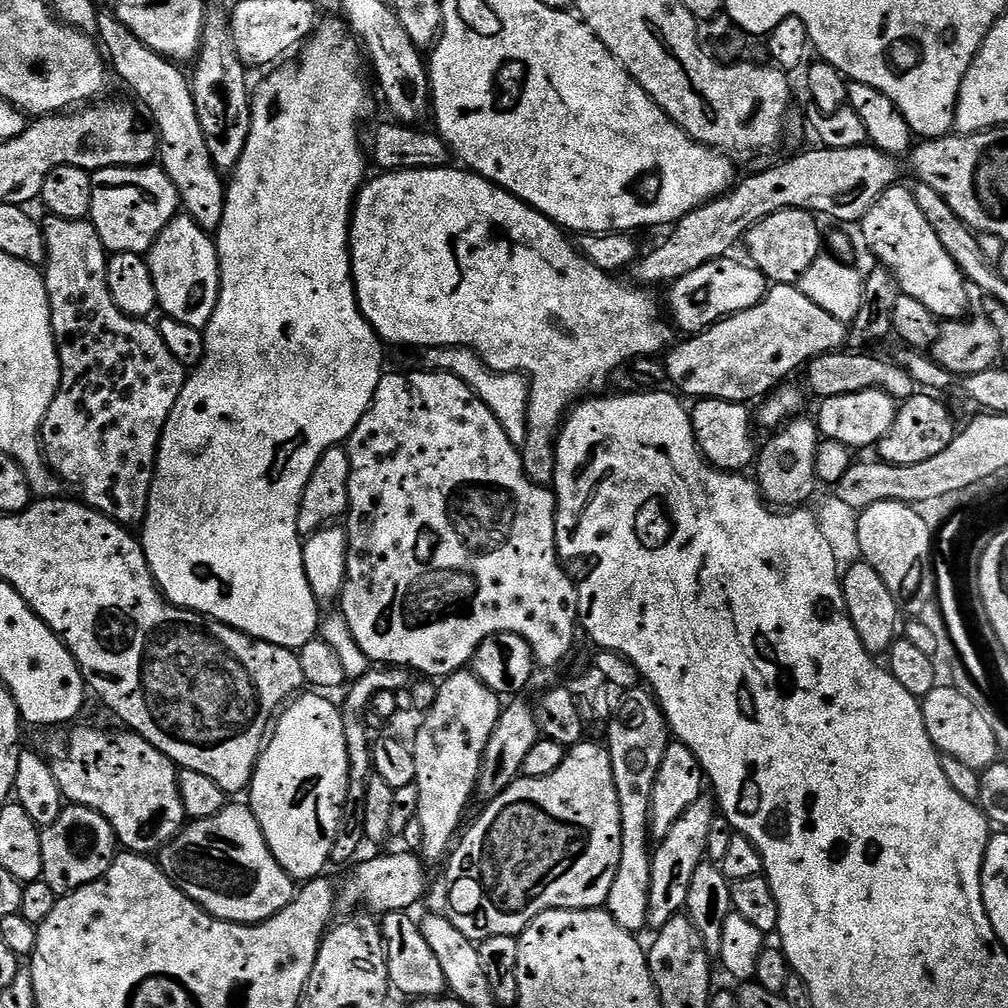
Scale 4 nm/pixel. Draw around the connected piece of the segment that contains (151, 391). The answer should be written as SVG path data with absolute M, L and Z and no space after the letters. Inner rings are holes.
M51 214L45 215L45 220L42 220L42 227L44 230L44 241L48 247L48 258L42 268L42 275L44 277L44 284L48 287L48 301L50 302L50 314L52 315L52 329L56 335L56 346L60 350L60 388L56 391L56 396L50 402L50 410L46 414L44 419L44 425L40 428L40 438L42 441L42 447L44 450L44 458L49 468L60 477L61 481L65 485L68 484L73 488L75 495L79 497L83 503L87 504L89 508L92 508L95 512L101 512L102 515L108 516L111 520L116 521L118 524L125 526L133 526L132 524L139 525L143 521L144 515L148 512L148 495L152 489L152 479L156 473L156 454L160 450L160 436L164 432L166 422L170 418L170 414L174 410L174 406L178 402L178 398L182 394L184 389L184 381L186 379L186 369L182 366L182 362L178 362L178 358L174 358L174 354L170 354L170 350L166 350L166 342L162 342L162 334L159 327L155 323L149 322L144 318L137 318L134 316L128 316L122 310L118 310L118 306L114 302L114 298L110 294L110 282L108 281L108 261L110 259L109 253L106 251L104 243L98 238L96 228L92 225L91 219L86 220L67 220L66 218L58 218Z

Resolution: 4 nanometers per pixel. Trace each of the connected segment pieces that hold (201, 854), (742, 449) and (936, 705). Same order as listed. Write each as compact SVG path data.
M229 803L222 811L214 814L210 818L206 818L205 820L192 820L166 847L160 849L158 853L158 863L160 867L163 868L164 873L167 874L195 904L201 904L212 916L217 916L219 920L229 920L231 924L260 924L263 920L268 920L274 914L282 911L298 891L297 885L294 883L292 877L288 875L286 869L274 858L274 854L270 850L270 846L266 842L262 830L258 826L256 815L253 814L251 807L245 805L243 808L240 804Z
M700 398L693 404L696 405L691 405L690 408L692 425L696 431L696 441L700 447L700 453L704 456L705 461L711 464L713 469L721 472L747 473L758 460L757 429L754 427L753 409L751 412L748 404L718 398L709 400Z
M937 686L922 698L920 709L926 722L926 734L930 734L937 752L956 758L963 765L972 767L976 773L997 763L1000 747L998 738L994 738L994 726L989 713L978 710L978 706L974 706L966 694L950 686Z

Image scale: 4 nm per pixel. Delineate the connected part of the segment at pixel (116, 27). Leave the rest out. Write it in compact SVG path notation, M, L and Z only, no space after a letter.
M104 10L97 15L96 32L99 47L106 53L111 71L115 75L117 72L128 83L129 90L137 96L135 99L145 109L148 107L152 111L151 119L160 137L158 164L170 182L174 182L183 211L208 233L215 233L224 217L224 203L228 197L226 180L210 156L202 122L198 122L198 110L189 77L186 72L184 76L180 69L183 67L179 63L150 50L150 46L143 44L111 11Z

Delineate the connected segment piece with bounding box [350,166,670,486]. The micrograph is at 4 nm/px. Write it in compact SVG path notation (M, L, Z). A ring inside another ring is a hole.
M455 167L385 172L377 175L377 180L369 179L360 189L356 206L352 209L350 237L352 281L356 283L356 297L362 314L368 319L372 329L380 335L385 345L393 344L396 348L420 348L419 350L470 348L496 372L523 372L529 377L532 393L528 407L526 442L522 445L520 457L526 474L531 480L538 485L548 486L556 479L556 437L573 405L589 394L599 393L603 389L600 387L611 378L612 371L622 367L627 360L635 362L641 358L652 358L663 353L669 347L670 324L665 317L665 321L660 317L660 308L644 293L647 291L637 290L635 287L627 288L620 278L598 270L598 266L594 266L594 262L587 260L573 241L571 244L567 240L569 237L559 224L549 220L528 204L523 204L517 196L512 196L506 189L492 184L484 176L477 176L474 172Z

